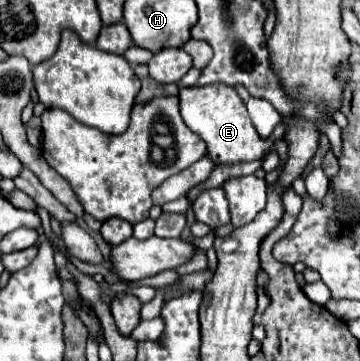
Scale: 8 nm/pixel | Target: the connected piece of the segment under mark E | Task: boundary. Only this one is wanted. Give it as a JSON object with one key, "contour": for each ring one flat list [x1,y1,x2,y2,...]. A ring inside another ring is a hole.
{"contour":[[211,83,209,87,181,85,179,99,181,99,181,117,185,125,207,143,207,151,215,163,261,159,273,149,273,143,285,134,285,125,281,122,267,139,261,137,249,119,243,99,237,95,233,87,225,87,225,83]]}

